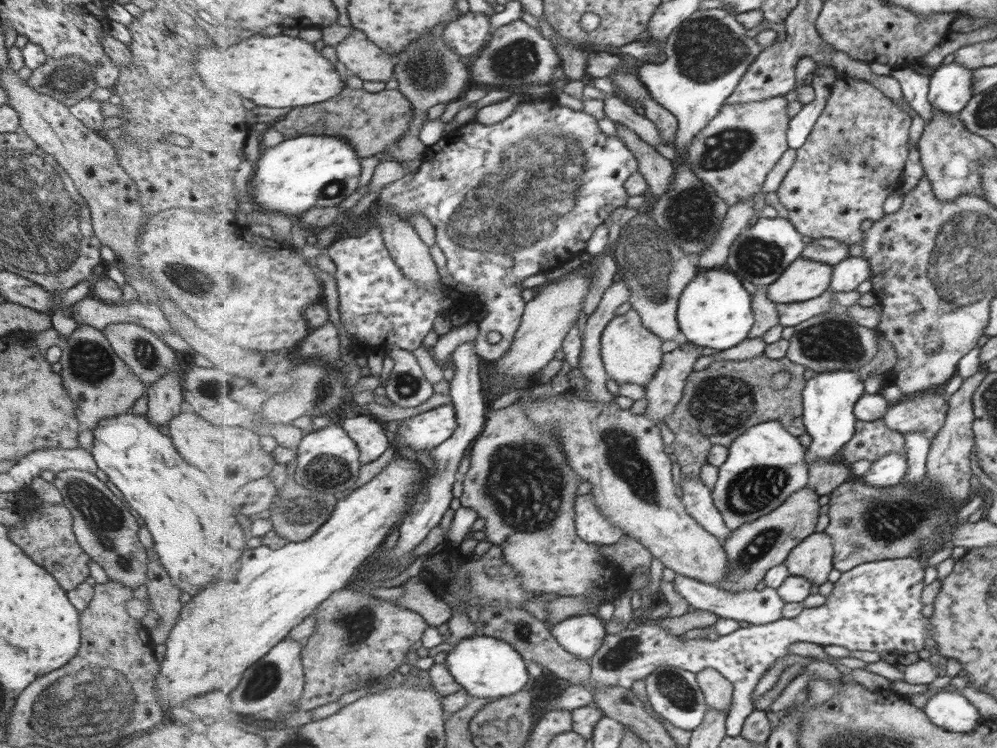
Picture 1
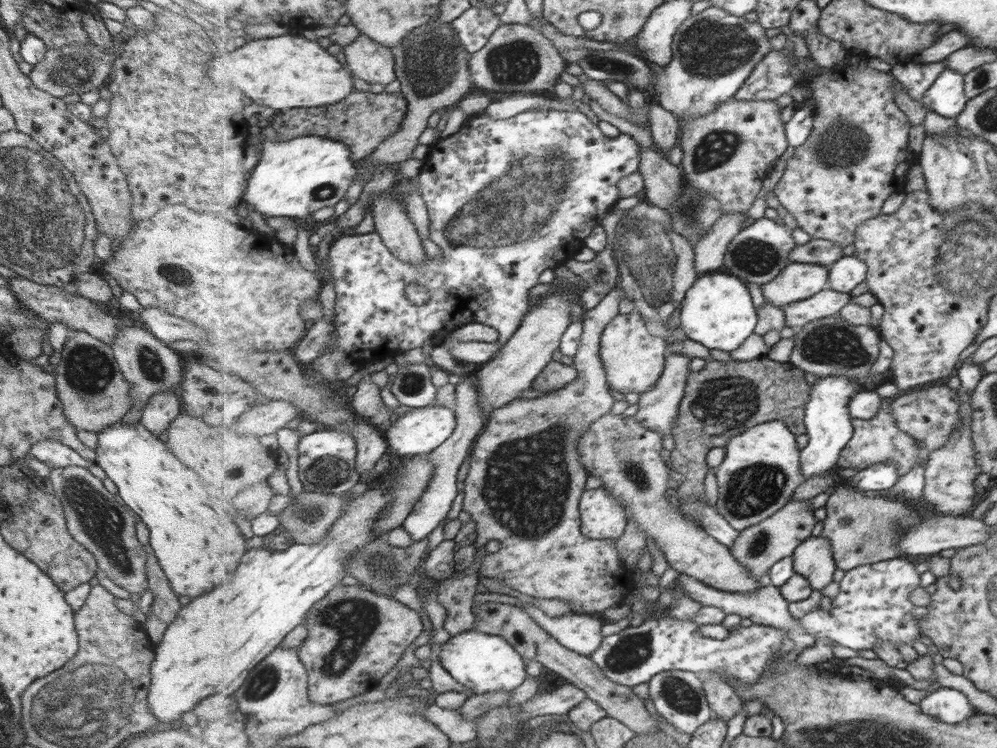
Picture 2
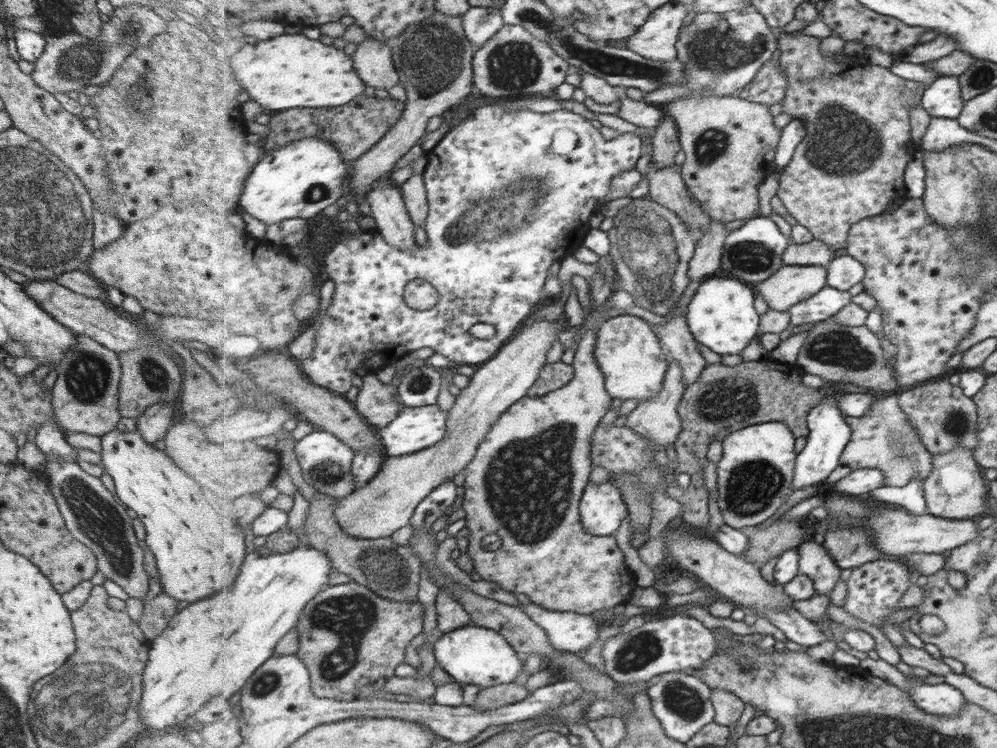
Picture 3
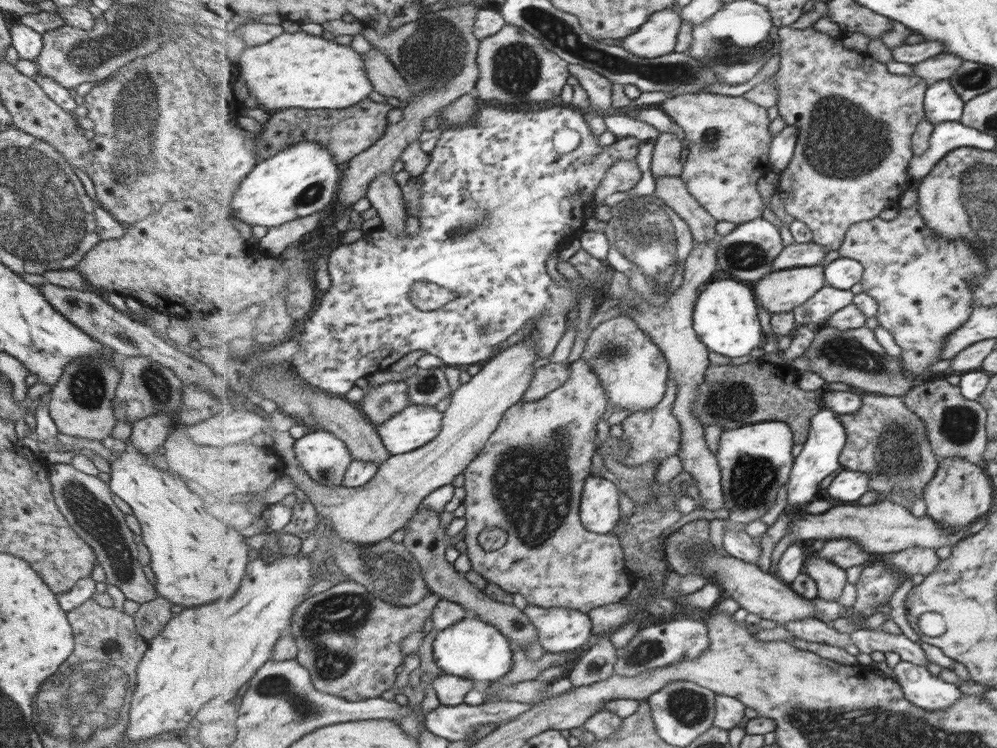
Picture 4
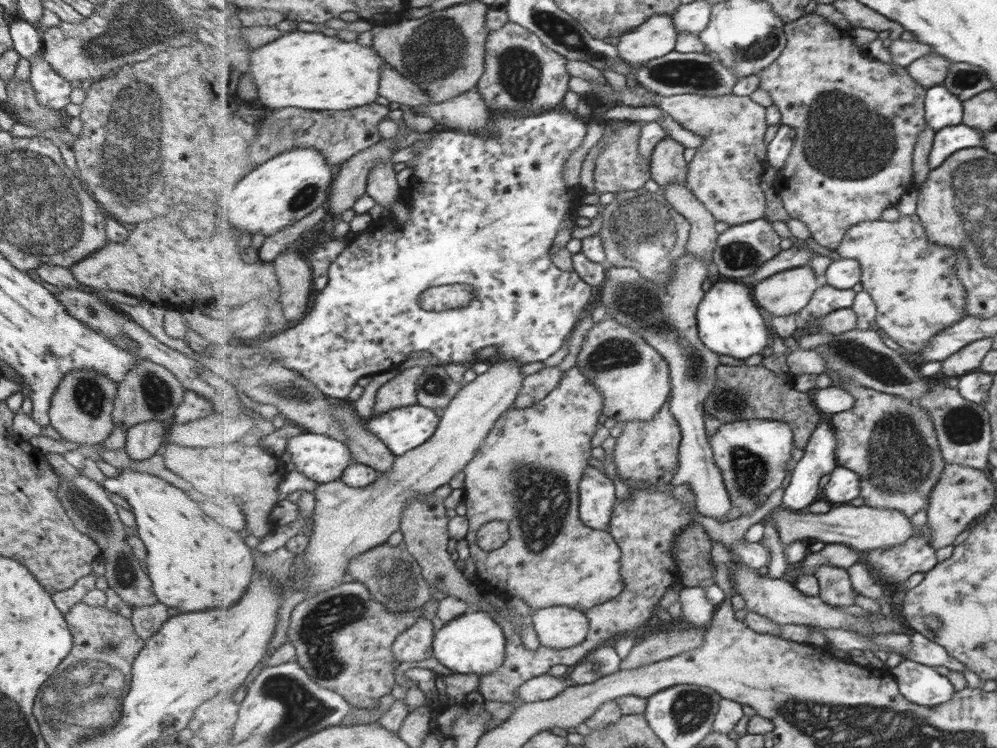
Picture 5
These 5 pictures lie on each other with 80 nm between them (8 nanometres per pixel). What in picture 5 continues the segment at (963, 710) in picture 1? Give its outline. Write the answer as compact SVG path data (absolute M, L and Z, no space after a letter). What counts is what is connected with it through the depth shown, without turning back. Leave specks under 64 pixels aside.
M904 659L890 668L904 699L919 706L937 706L954 696L953 686L946 676L918 662Z

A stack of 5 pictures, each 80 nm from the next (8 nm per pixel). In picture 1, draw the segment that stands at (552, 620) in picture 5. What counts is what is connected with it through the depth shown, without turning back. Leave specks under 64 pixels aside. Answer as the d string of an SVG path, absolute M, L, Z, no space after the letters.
M588 614L575 615L574 617L563 619L555 624L548 623L549 628L559 641L559 644L569 651L569 653L581 658L592 659L598 651L602 649L603 643L606 640L607 629L606 623L600 617Z

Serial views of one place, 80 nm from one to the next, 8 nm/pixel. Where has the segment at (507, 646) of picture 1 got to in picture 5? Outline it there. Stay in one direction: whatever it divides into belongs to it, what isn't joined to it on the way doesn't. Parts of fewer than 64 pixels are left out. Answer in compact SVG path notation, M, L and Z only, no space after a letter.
M469 609L436 632L434 658L454 673L486 674L499 670L506 661L506 634L499 622L486 611Z

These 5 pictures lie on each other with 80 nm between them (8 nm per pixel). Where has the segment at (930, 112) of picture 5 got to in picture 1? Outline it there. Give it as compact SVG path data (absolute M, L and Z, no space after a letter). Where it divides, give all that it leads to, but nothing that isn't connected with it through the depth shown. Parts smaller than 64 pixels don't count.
M948 59L930 74L926 99L935 111L955 115L972 95L971 69Z

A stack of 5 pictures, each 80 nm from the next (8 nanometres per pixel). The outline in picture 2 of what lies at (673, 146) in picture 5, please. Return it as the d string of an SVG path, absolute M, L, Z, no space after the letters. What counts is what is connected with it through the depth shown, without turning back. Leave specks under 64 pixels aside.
M649 94L648 96L652 140L663 152L671 150L673 146L679 146L682 132L681 119L654 101Z

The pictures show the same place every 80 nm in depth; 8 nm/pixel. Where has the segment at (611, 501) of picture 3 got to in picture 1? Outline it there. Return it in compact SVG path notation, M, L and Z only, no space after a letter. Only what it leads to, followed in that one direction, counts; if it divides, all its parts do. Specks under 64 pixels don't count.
M590 493L579 495L575 504L577 513L578 535L585 540L595 544L614 545L617 544L626 532L615 526L599 506L595 503L595 495Z

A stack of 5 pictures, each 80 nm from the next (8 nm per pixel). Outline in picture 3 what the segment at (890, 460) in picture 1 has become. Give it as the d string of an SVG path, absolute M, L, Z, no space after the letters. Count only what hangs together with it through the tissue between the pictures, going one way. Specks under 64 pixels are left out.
M862 468L851 471L835 482L835 494L864 498L869 492L883 488L884 474L880 468Z

